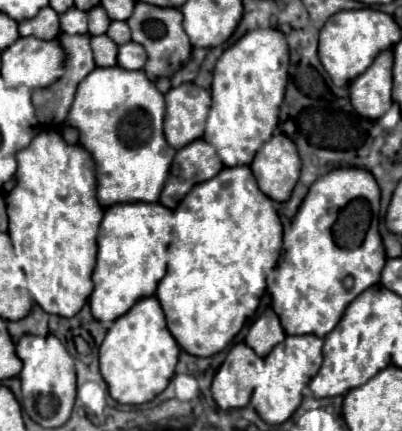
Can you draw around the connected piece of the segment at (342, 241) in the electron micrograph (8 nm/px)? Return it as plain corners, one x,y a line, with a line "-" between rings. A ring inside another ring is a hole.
348,167
332,169
330,173
318,177
310,185
304,201
300,203
290,231
284,233
282,257
279,257
273,272
274,278
266,279
267,287
254,317
262,314
266,308
271,308
280,317
286,335
312,333
318,337
326,337
340,321
348,303
354,301
364,289
380,281
380,273
386,263
386,253
379,231
380,219
380,187
370,171
-
348,275
354,279
352,289
346,289
342,285

